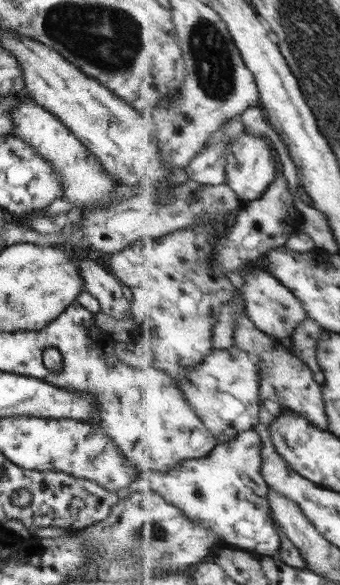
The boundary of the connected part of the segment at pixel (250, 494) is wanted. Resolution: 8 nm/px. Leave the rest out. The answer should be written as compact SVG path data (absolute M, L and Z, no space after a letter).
M257 430L243 432L234 440L220 443L210 456L185 460L171 472L139 472L127 492L158 492L188 517L217 532L223 545L252 551L261 557L278 557L283 536L272 517L274 510L267 497L271 488L263 476L261 443Z

